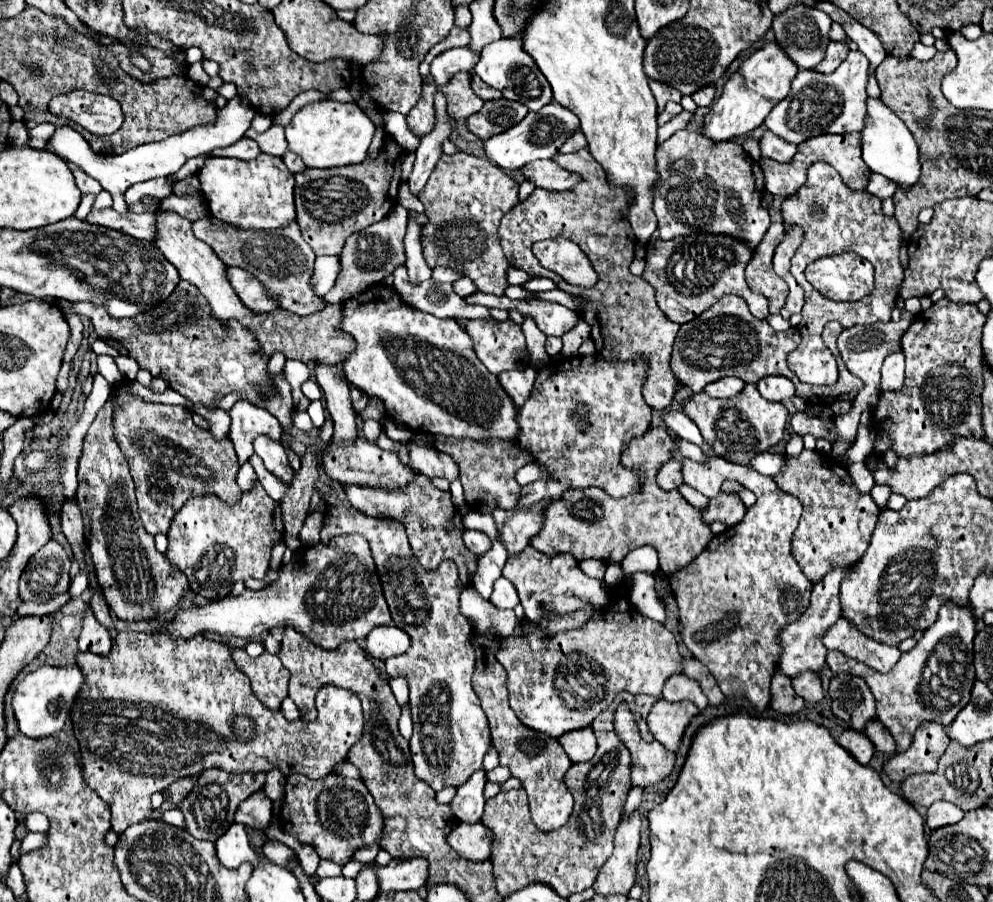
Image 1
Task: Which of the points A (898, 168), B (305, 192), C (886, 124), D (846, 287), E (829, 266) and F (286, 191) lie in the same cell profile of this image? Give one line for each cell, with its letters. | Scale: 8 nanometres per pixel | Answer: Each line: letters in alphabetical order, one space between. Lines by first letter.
A C
B
D E
F

